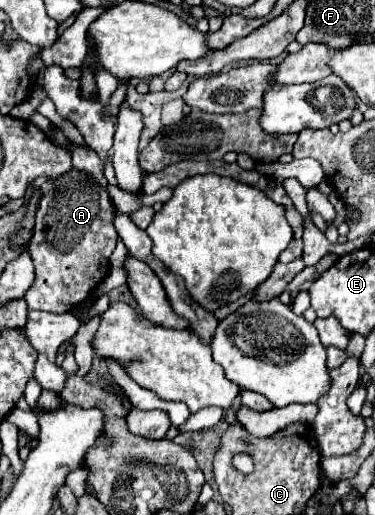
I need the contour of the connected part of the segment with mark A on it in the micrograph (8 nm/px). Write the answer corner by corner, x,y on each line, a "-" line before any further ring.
77,168
55,178
53,188
43,194
37,210
29,252
35,264
35,282
25,294
27,308
53,314
73,310
105,280
115,244
113,204
107,190
91,174

